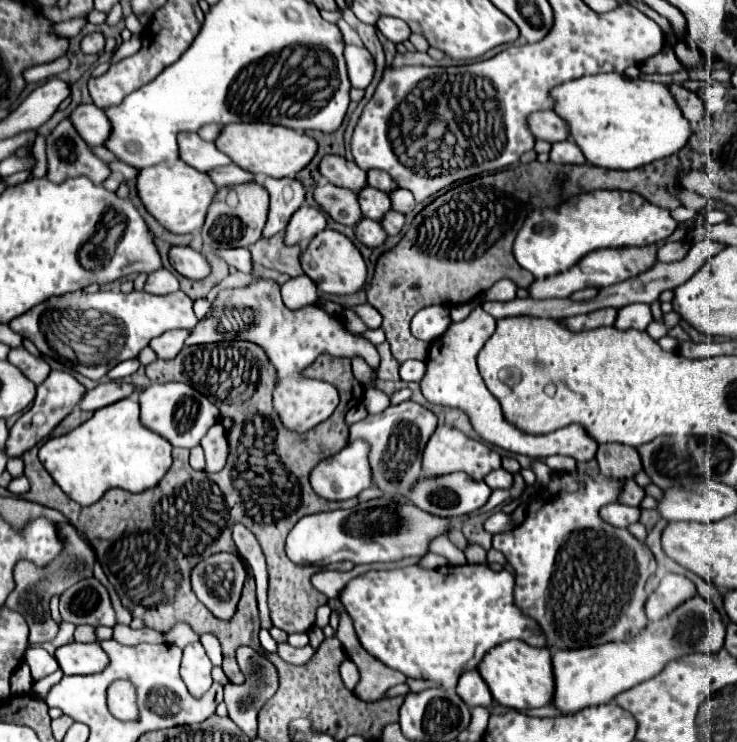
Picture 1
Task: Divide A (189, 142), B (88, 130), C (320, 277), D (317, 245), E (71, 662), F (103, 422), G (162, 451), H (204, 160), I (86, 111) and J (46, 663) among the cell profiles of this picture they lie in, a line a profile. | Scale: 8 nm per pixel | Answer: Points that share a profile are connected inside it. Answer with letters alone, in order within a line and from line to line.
A H
B I
C D
E
F G
J

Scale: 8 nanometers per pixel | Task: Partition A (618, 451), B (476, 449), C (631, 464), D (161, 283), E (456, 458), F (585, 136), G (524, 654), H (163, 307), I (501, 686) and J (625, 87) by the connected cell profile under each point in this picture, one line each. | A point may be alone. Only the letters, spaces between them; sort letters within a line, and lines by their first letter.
A C
B E
D
F J
G I
H

